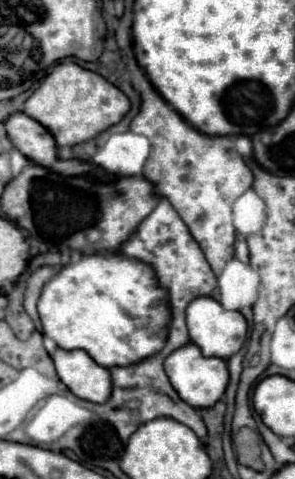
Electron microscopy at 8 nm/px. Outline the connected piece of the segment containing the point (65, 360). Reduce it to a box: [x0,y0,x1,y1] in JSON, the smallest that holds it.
[53,348,113,404]

